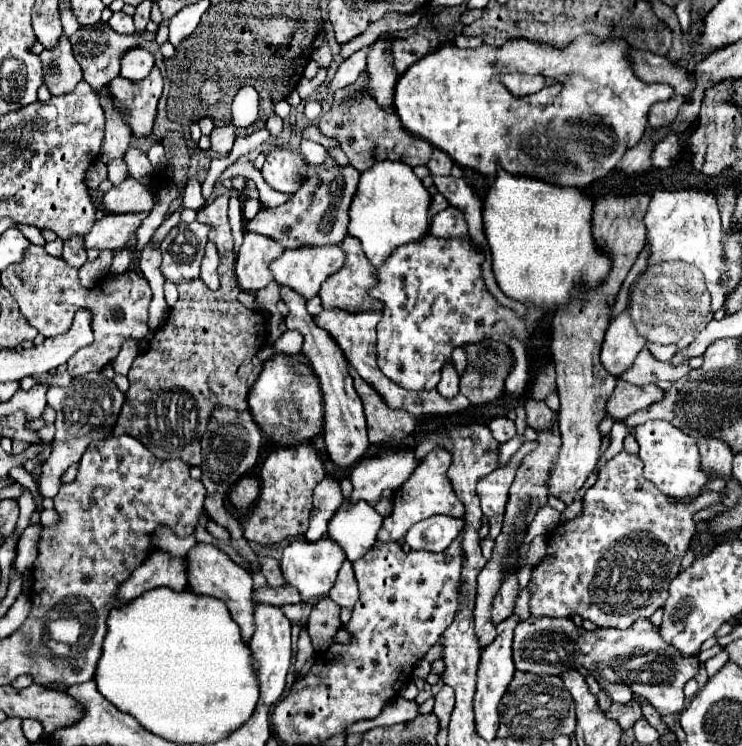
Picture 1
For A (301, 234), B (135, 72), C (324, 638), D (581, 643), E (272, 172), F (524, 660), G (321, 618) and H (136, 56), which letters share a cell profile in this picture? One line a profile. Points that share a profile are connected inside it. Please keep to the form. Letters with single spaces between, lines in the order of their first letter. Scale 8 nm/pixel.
A
B H
C G
D F
E

